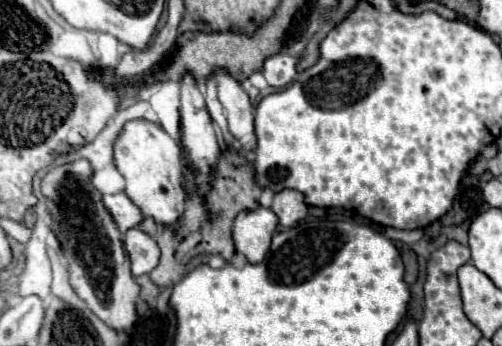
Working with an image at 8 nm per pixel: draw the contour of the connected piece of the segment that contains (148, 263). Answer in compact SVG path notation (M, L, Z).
M139 228L127 230L123 236L123 242L125 242L125 250L131 260L133 276L149 274L159 264L159 246L143 230Z

